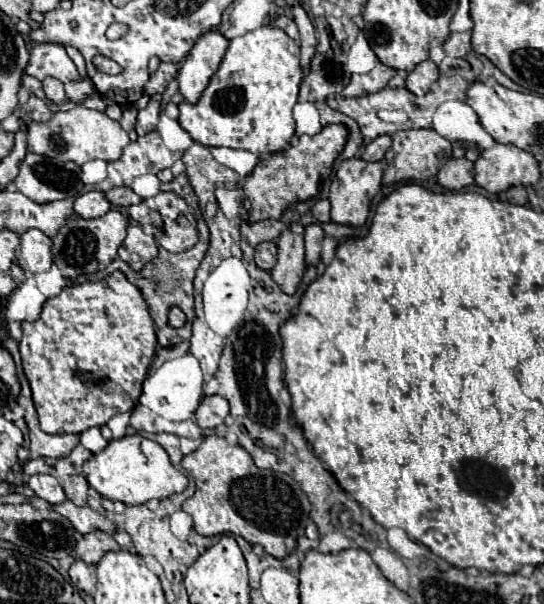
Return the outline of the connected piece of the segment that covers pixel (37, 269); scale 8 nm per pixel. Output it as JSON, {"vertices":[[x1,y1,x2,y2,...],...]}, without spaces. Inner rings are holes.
{"vertices":[[27,230,21,236,17,264,31,274,47,272,53,264,51,256,51,238,47,238,41,230]]}

